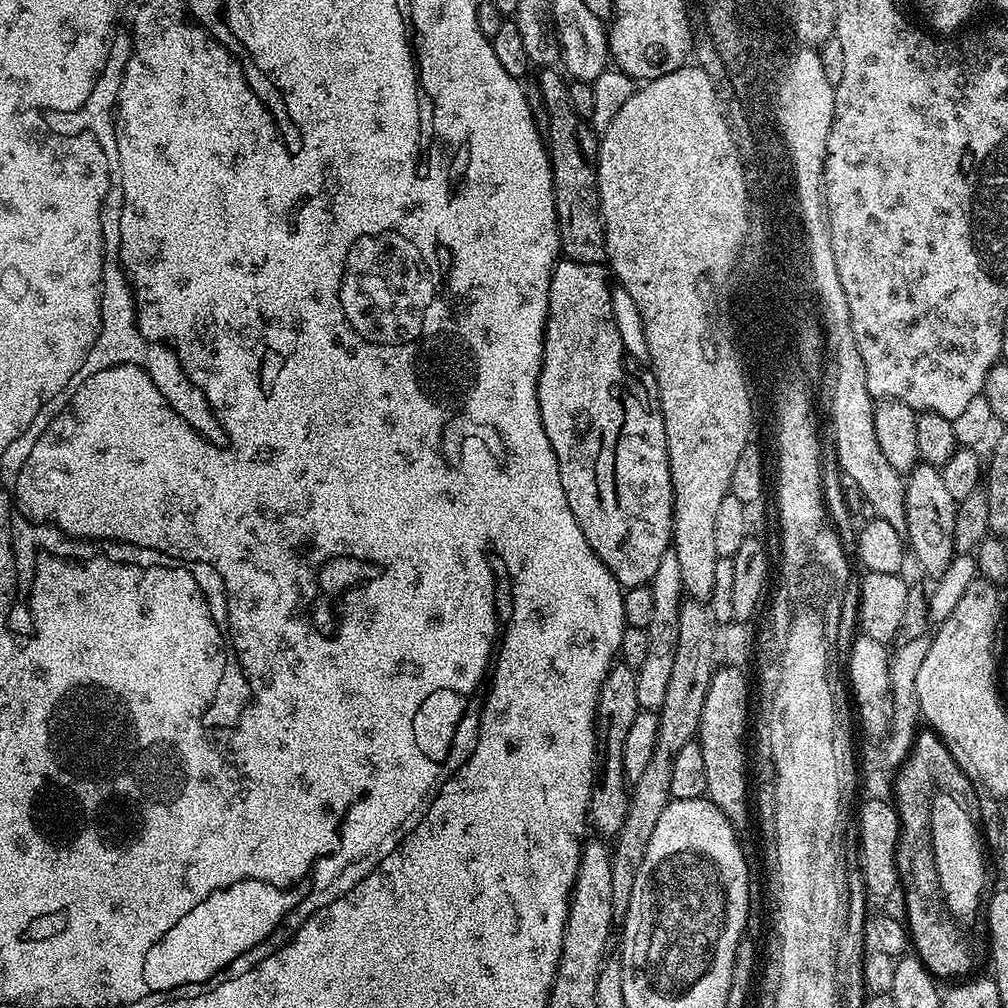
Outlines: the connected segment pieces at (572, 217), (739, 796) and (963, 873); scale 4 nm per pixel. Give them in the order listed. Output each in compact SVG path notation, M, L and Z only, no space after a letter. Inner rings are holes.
M555 67L545 68L539 73L538 79L550 116L550 134L546 147L552 166L552 189L556 199L560 250L567 259L574 262L604 264L608 251L604 241L604 221L600 218L600 192L596 188L598 136L589 121L572 112L569 81L556 71Z
M717 667L709 682L698 733L706 761L706 796L718 805L733 825L741 826L750 814L750 764L744 761L744 731L748 728L748 684L736 668Z
M937 791L930 806L930 838L934 846L934 866L938 866L938 882L944 895L944 904L949 914L957 921L968 920L976 911L981 911L980 895L984 892L984 848L980 845L980 832L976 829L977 821L948 792Z

